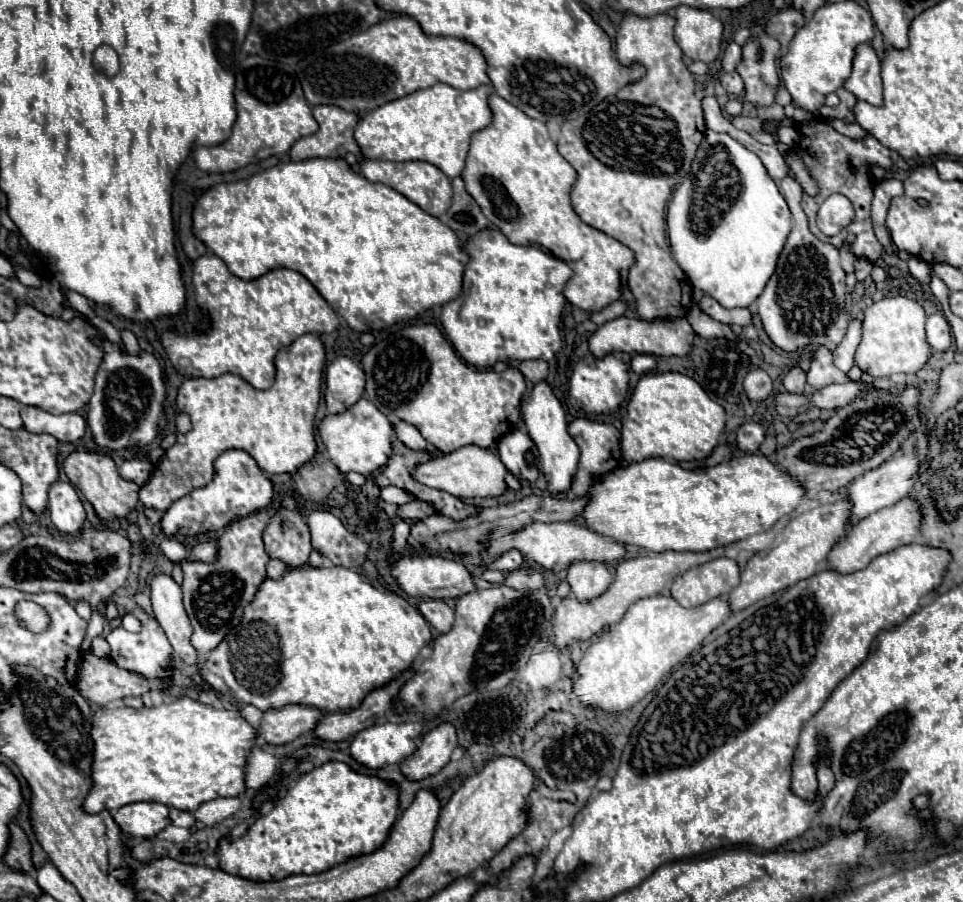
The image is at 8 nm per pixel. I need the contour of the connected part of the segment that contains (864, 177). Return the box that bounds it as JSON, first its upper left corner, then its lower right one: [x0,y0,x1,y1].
[795,119,899,261]

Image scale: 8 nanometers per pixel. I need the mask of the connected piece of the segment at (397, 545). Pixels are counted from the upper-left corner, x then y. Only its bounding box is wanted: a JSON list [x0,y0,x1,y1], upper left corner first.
[391,521,411,553]

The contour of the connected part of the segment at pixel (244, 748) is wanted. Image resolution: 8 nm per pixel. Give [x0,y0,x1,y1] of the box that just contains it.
[83,697,257,813]

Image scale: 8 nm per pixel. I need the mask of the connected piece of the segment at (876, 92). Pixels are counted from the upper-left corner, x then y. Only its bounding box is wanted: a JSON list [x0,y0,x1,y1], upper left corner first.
[843,45,883,105]

